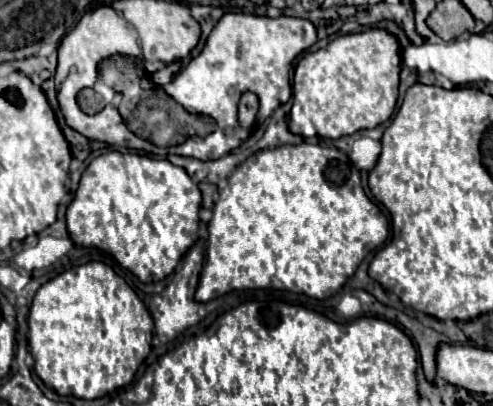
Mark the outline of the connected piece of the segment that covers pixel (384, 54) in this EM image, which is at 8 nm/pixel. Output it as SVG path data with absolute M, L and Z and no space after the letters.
M368 29L362 33L340 35L334 41L330 41L324 49L306 53L298 61L294 71L294 105L298 103L306 119L314 123L318 137L338 139L362 129L374 129L376 125L388 121L390 115L394 113L400 85L400 67L402 53L396 35L384 29Z

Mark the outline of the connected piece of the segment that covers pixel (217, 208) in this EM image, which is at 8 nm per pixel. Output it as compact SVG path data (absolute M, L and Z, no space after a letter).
M310 143L262 149L234 169L214 203L212 219L208 221L206 263L194 299L210 301L228 291L266 287L326 299L338 293L366 253L380 247L386 239L388 219L380 207L366 197L360 173L346 153L336 147Z

